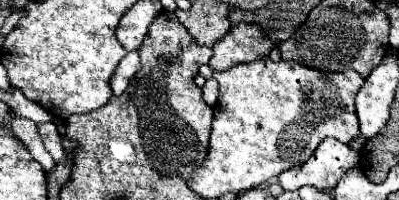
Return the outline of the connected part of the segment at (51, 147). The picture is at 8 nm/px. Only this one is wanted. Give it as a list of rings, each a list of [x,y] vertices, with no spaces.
[[[39,124],[37,130],[39,130],[39,136],[41,136],[41,140],[43,140],[45,150],[53,156],[53,160],[55,160],[55,162],[63,162],[67,154],[65,154],[65,150],[63,150],[61,134],[59,134],[57,126],[55,126],[55,124]]]

